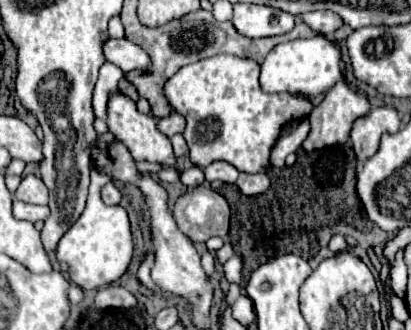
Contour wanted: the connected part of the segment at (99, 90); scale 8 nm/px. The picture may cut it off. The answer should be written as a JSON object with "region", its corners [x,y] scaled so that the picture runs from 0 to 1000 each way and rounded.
{"region":[[[253,191],[243,203],[238,252],[229,270],[229,342],[238,361],[258,348],[258,318],[263,318],[263,288],[287,264],[287,245],[297,239],[297,215],[277,191]]]}

